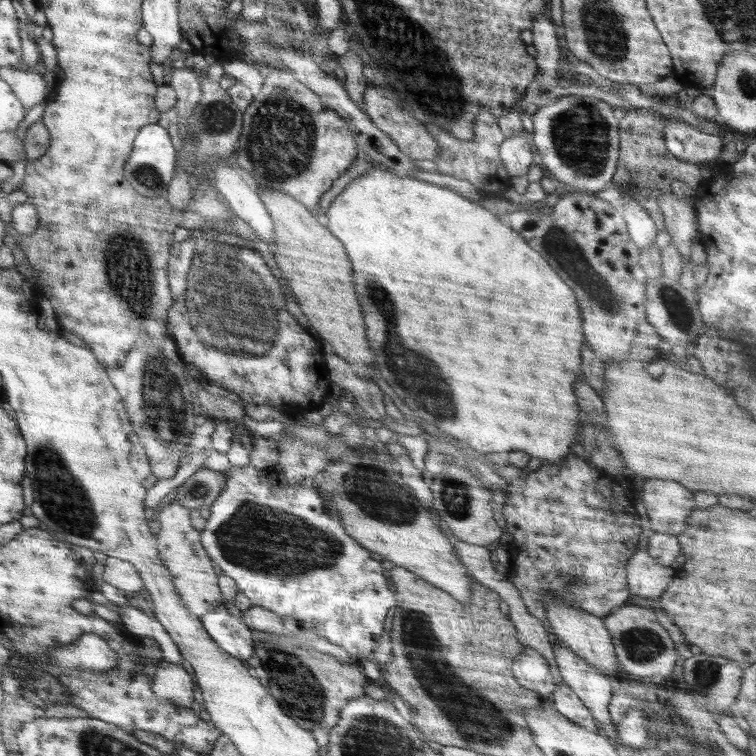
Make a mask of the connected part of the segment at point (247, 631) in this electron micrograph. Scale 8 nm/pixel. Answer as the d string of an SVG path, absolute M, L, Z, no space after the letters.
M224 606L200 617L200 621L212 640L230 656L240 660L252 656L251 628L234 618Z

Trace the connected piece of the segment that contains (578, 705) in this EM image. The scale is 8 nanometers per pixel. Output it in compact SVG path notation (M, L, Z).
M562 680L555 685L553 692L555 709L572 722L578 723L586 730L601 733L599 722L582 704L579 696Z

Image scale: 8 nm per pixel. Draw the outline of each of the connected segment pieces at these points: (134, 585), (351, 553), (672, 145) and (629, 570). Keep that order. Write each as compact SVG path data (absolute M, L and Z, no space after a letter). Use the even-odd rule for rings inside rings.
M109 557L106 560L102 576L104 583L111 584L127 593L138 593L144 589L143 580L139 577L135 566L128 561L120 561L119 558Z
M251 465L229 466L223 476L226 477L224 490L210 506L210 518L201 533L202 547L215 562L216 569L233 578L253 605L266 608L278 617L296 618L308 630L316 628L318 636L342 646L359 662L371 654L382 638L388 610L398 606L400 596L392 592L381 562L372 559L370 550L346 534L342 519L326 509L328 498L318 496L319 482L302 479L300 483L284 484L280 488L278 480L270 480L268 472Z
M667 119L663 136L665 146L676 158L691 163L719 161L723 147L723 138L700 132L678 119Z
M640 540L626 565L627 587L631 594L647 599L658 598L670 584L676 570L658 564L648 555L645 540Z

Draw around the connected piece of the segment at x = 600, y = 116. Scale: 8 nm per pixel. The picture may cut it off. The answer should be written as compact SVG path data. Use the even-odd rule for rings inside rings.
M580 95L560 97L553 104L537 108L532 115L534 132L530 142L554 178L584 193L596 194L608 187L619 157L620 122L613 110L601 99Z

